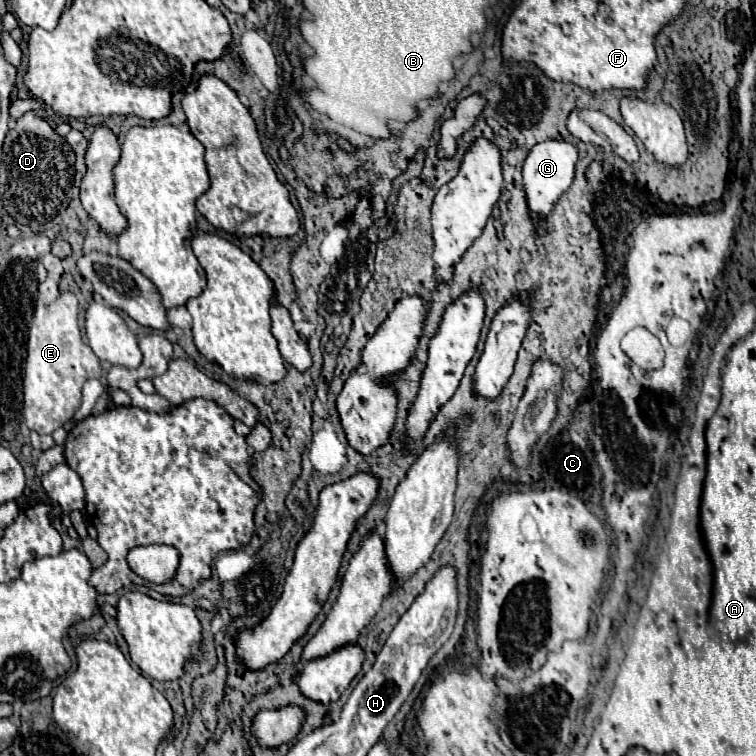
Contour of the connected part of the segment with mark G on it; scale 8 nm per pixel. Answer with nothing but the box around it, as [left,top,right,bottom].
[523,140,577,224]

